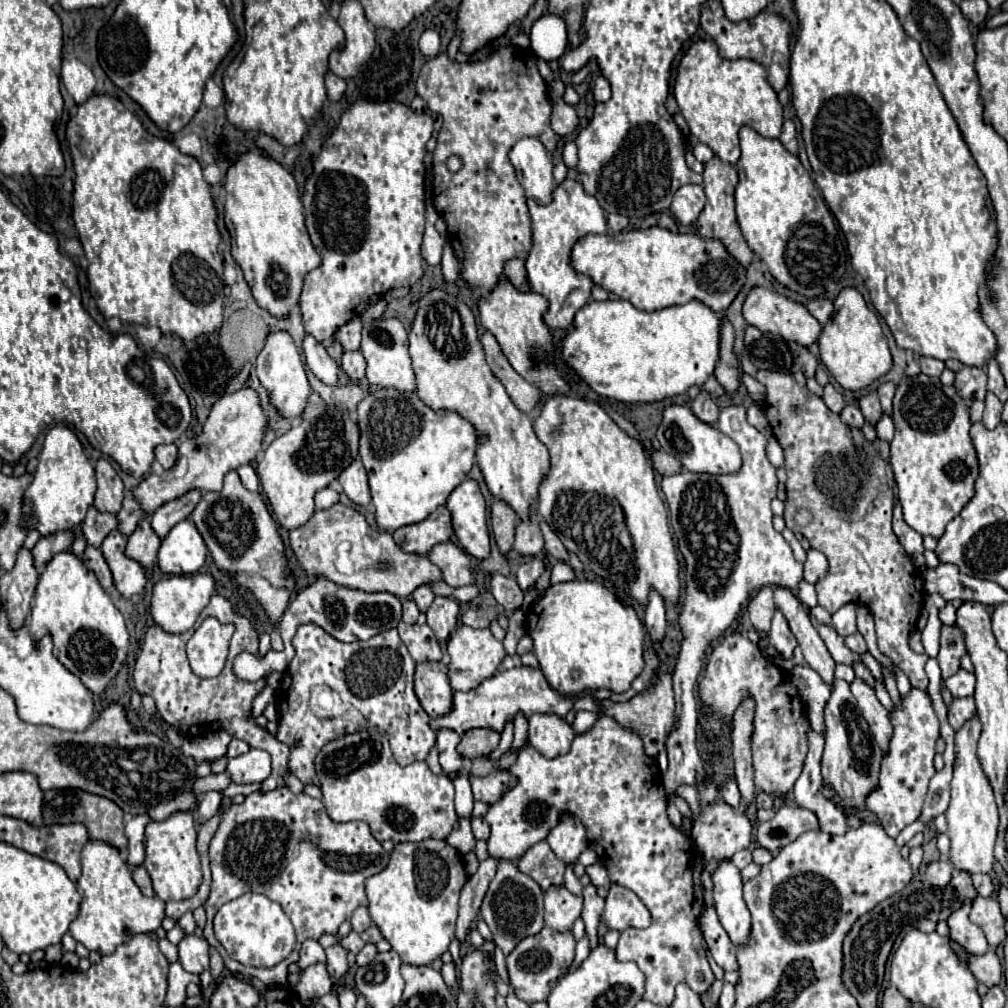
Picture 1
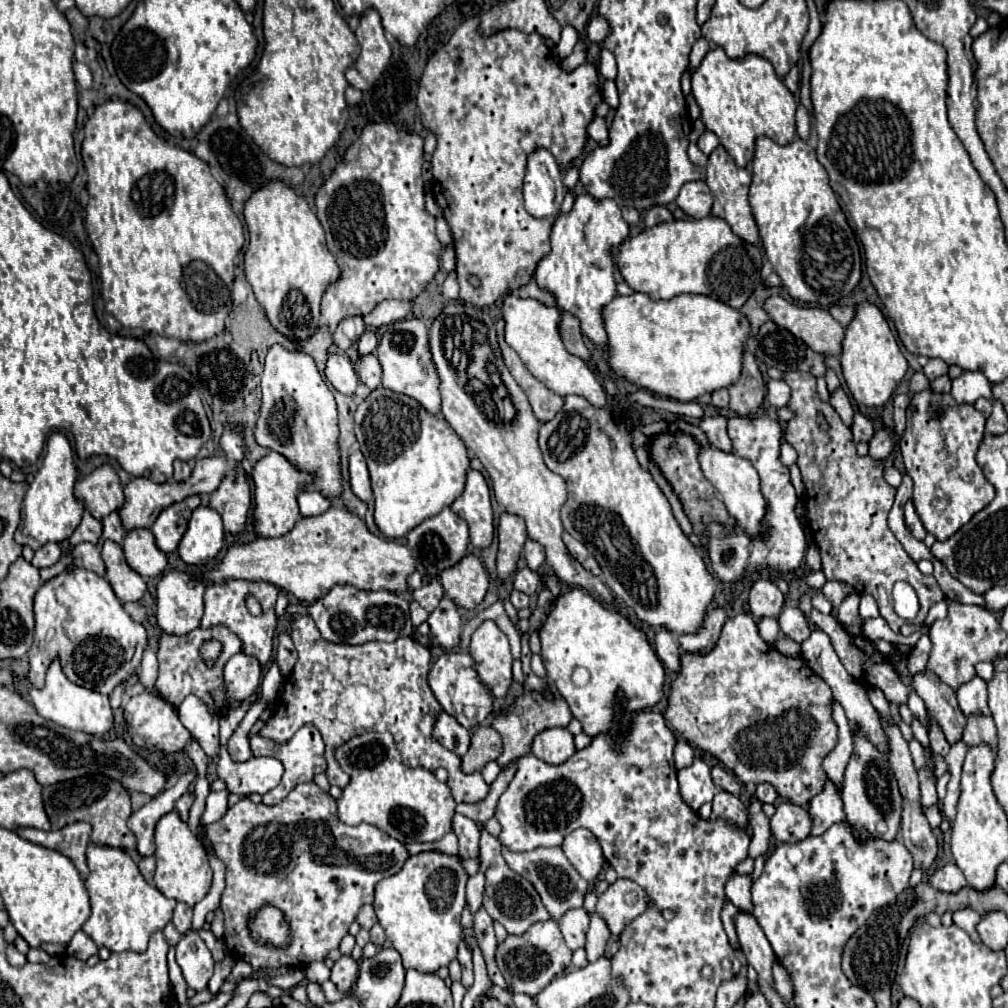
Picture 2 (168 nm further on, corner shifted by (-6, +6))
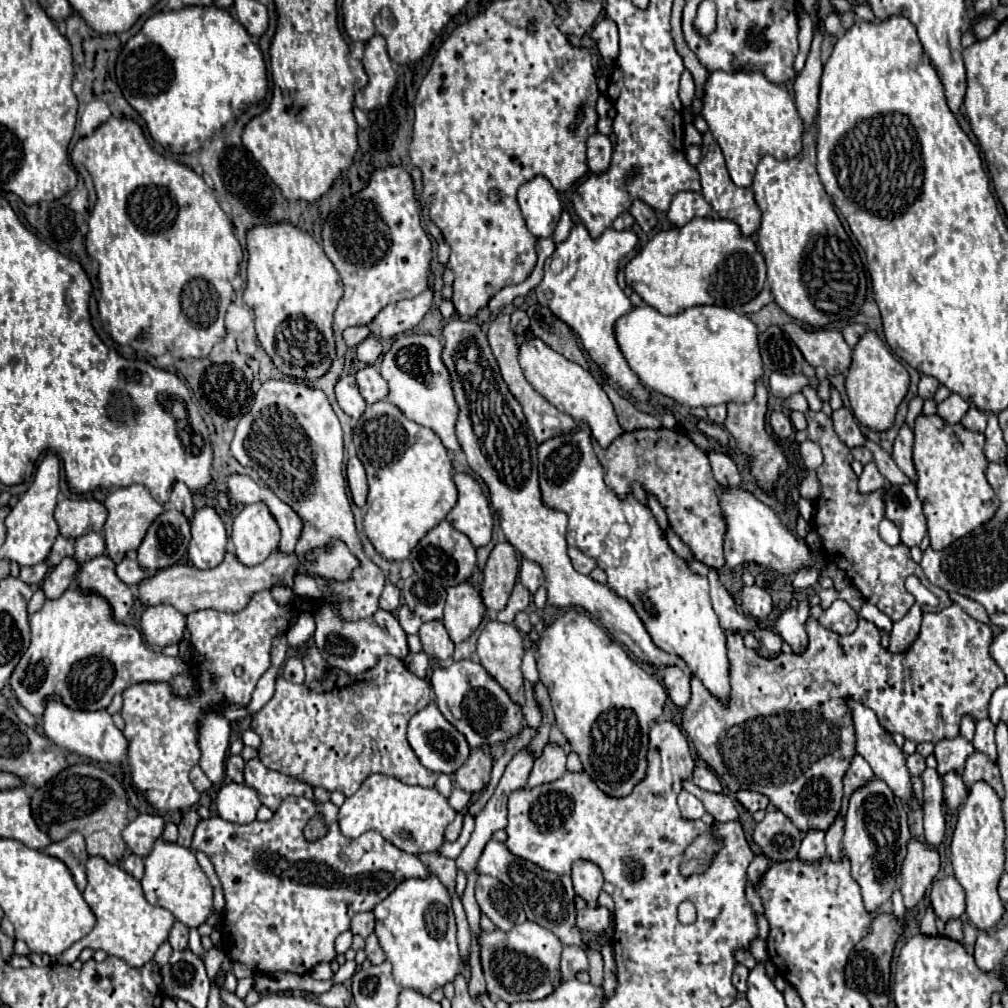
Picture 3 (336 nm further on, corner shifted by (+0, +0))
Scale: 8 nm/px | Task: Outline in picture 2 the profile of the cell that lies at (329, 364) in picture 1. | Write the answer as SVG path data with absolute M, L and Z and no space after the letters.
M330 352L328 354L328 360L326 360L326 380L342 394L350 396L354 394L356 386L358 386L358 378L356 378L356 372L354 372L354 366L352 362L342 356L342 354L336 354L336 352Z

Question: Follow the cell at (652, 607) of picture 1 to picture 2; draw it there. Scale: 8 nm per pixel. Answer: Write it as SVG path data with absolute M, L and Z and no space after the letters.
M664 626L656 630L656 654L658 658L674 672L680 670L680 656L678 656L678 644L676 638L670 630L666 630Z

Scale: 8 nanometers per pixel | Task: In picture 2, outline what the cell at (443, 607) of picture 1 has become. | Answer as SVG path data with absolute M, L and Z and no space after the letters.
M444 596L438 608L428 618L430 632L436 638L436 642L444 648L452 648L460 642L460 630L462 630L462 618L458 614L458 606Z

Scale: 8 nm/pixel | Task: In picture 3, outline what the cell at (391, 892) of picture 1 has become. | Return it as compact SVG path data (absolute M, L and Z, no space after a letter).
M436 876L426 880L404 880L386 900L374 908L376 936L392 964L396 984L430 996L436 988L454 982L460 972L456 946L456 922L450 894Z

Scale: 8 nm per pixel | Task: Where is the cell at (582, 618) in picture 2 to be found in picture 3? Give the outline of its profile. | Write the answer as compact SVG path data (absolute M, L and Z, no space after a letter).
M568 610L542 632L538 644L538 672L550 694L556 724L568 738L572 752L578 754L584 772L596 780L596 786L606 796L620 798L632 794L632 788L646 776L650 724L662 714L664 702L668 698L662 682L658 682L656 676L632 660L628 652L608 636L604 626L576 610Z

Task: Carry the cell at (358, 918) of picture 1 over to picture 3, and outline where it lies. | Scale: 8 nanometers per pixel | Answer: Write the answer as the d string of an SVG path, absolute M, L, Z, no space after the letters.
M360 912L352 918L352 926L350 926L352 934L360 934L360 936L370 936L374 932L374 914L372 912Z

